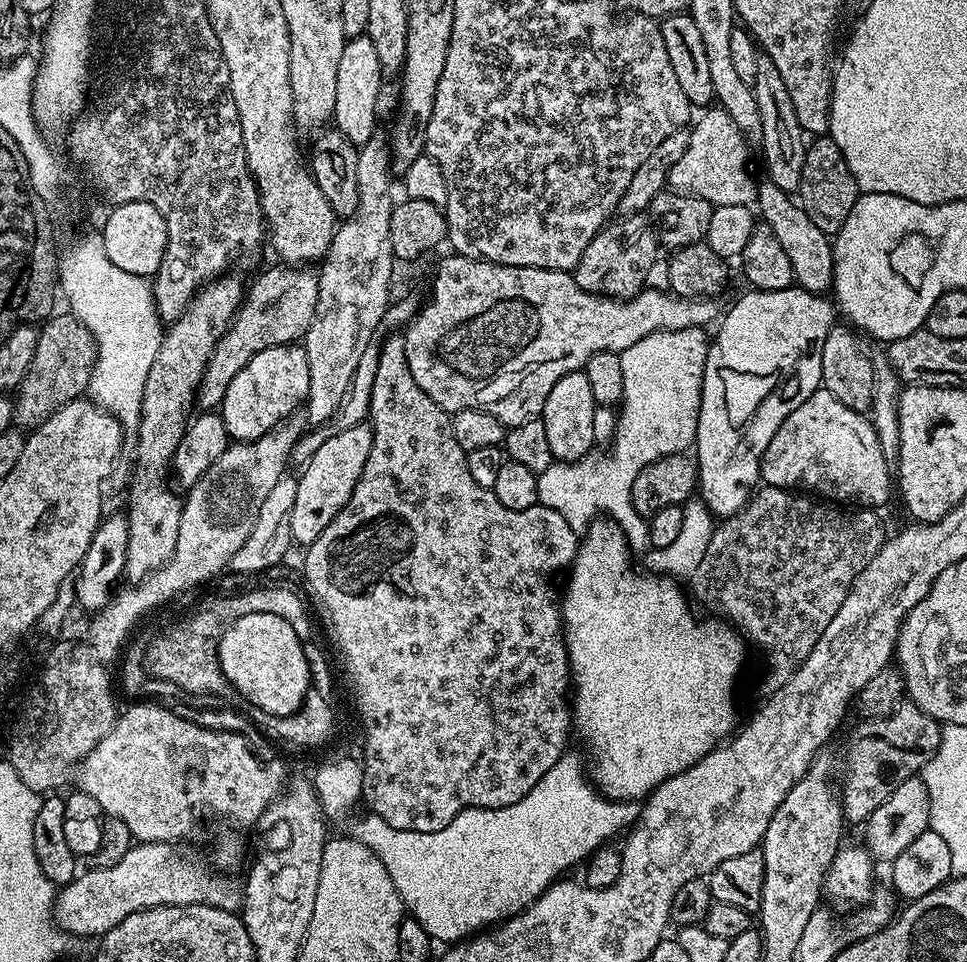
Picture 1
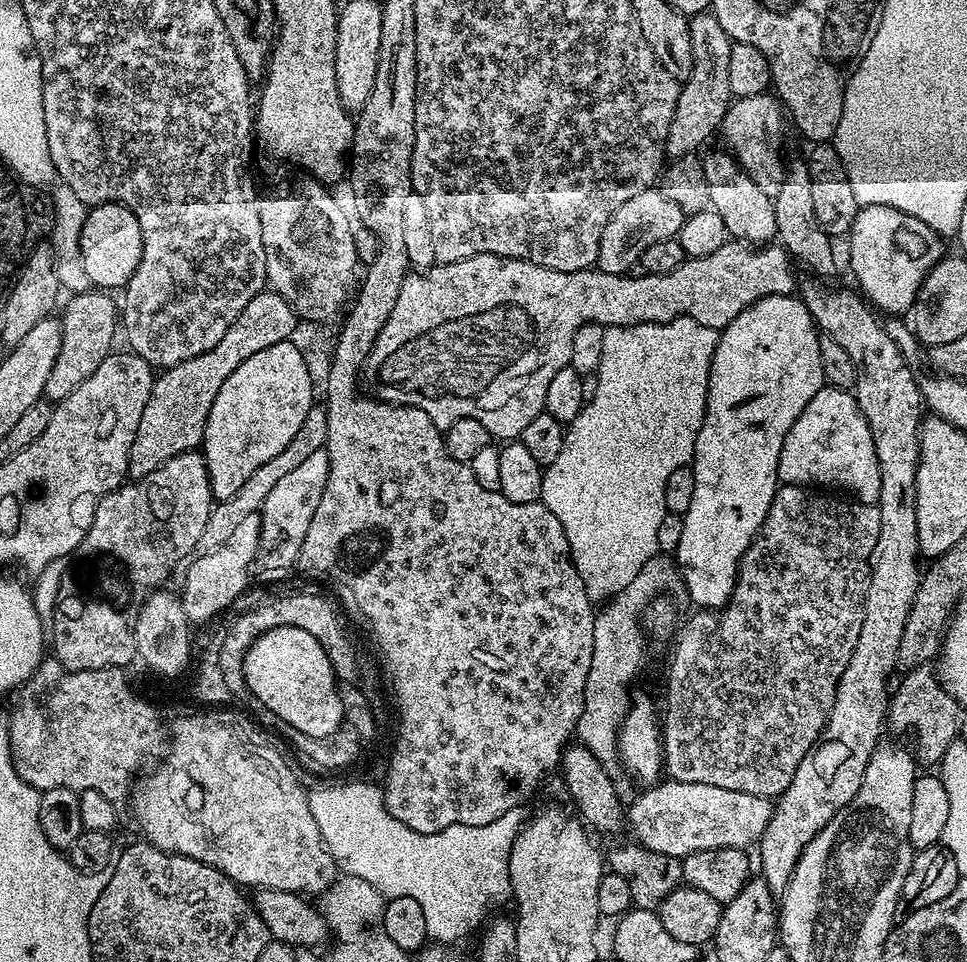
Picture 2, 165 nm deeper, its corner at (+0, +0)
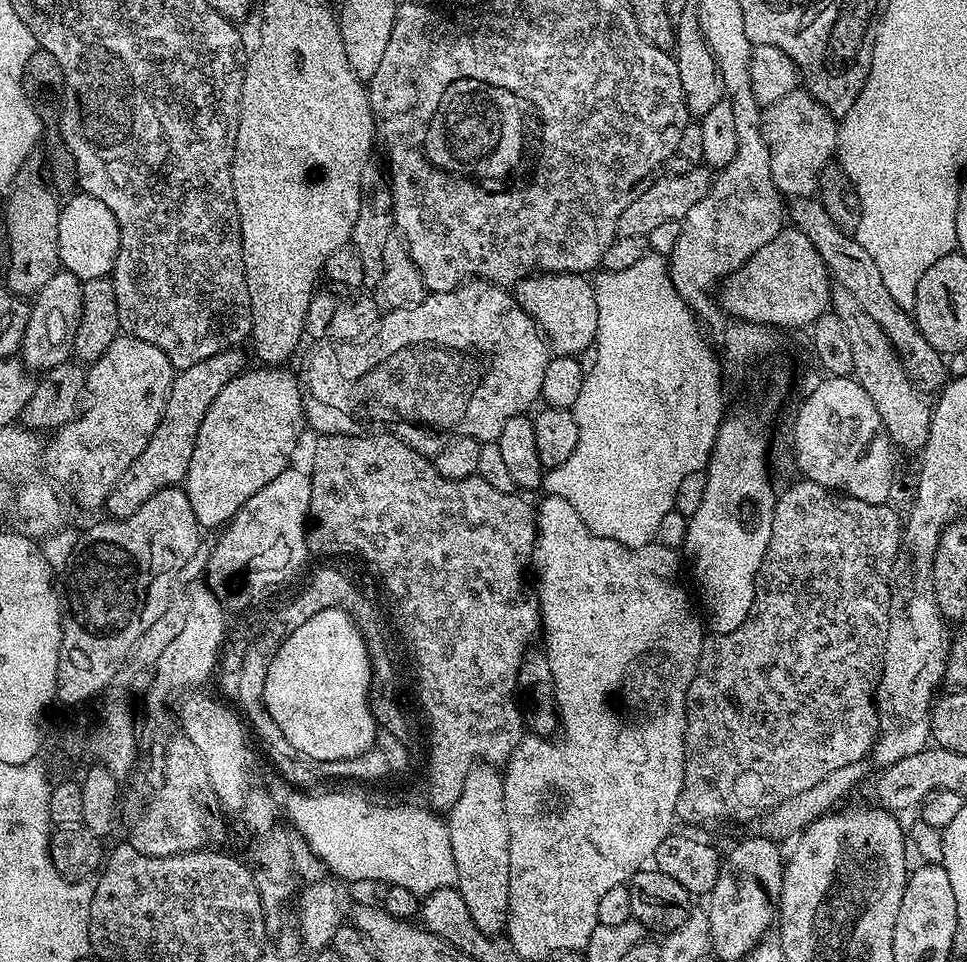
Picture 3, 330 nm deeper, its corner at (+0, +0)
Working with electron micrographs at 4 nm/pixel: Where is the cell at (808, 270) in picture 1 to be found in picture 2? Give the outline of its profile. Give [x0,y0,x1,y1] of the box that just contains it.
[760,278,922,894]

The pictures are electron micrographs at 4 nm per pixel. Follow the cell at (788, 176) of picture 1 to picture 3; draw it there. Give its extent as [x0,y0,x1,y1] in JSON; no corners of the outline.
[830,286,932,454]

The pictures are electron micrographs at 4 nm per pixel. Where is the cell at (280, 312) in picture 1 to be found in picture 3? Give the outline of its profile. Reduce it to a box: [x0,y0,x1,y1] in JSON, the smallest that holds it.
[104,347,245,520]

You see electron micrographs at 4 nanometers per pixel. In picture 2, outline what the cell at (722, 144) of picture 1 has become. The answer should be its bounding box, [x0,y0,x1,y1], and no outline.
[722,92,786,198]

